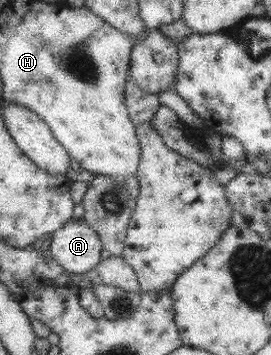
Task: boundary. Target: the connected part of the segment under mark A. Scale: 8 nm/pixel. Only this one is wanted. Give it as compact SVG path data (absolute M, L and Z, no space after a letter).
M84 219L70 220L67 224L64 224L62 229L55 231L51 239L49 245L51 257L69 272L79 274L91 272L103 260L102 249L105 248L100 240L99 233L92 229L92 226L89 226Z

